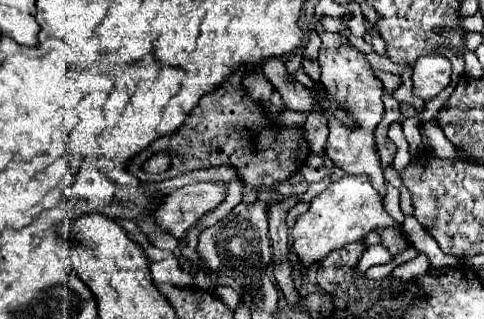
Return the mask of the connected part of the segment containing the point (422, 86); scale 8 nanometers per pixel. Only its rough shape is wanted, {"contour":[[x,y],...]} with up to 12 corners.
{"contour":[[451,61],[413,65],[413,95],[431,101],[451,83]]}

